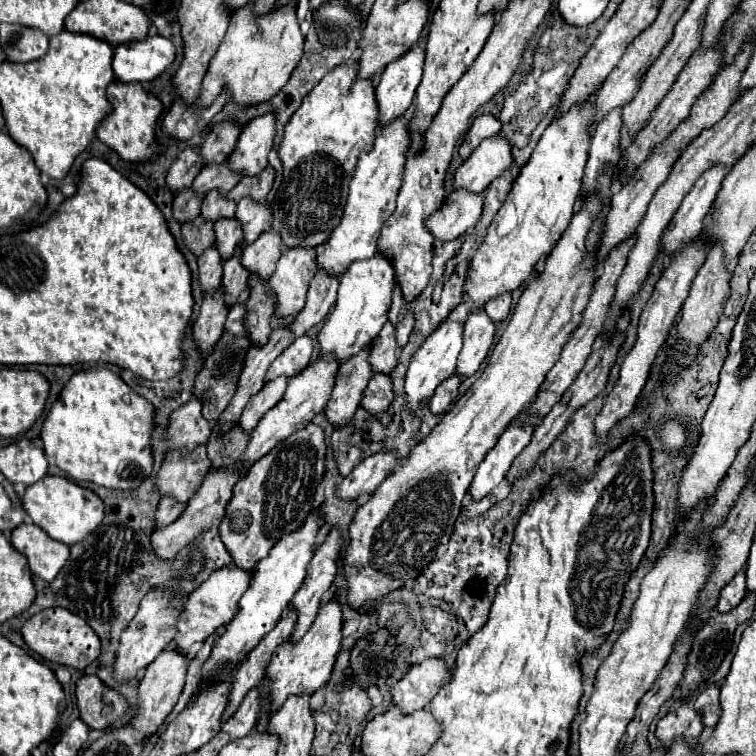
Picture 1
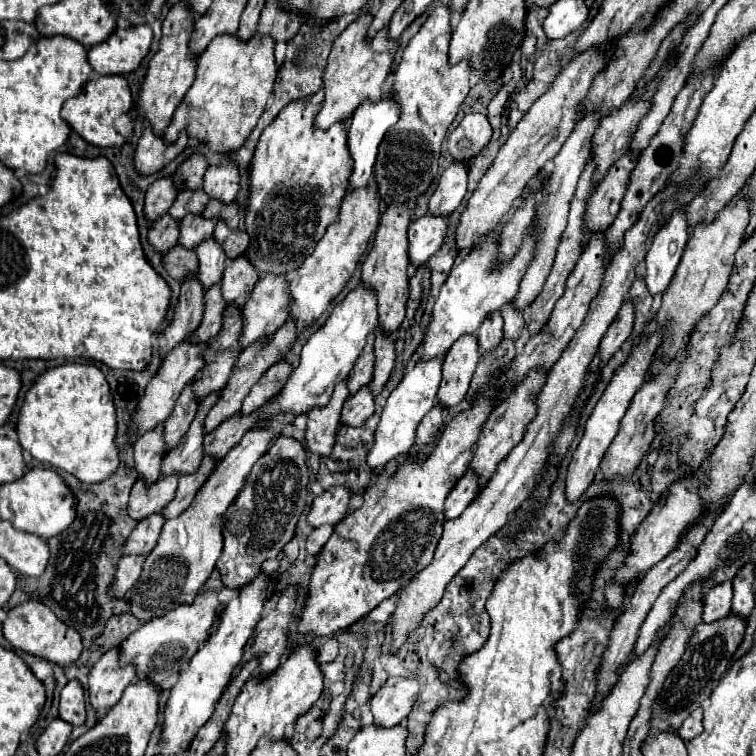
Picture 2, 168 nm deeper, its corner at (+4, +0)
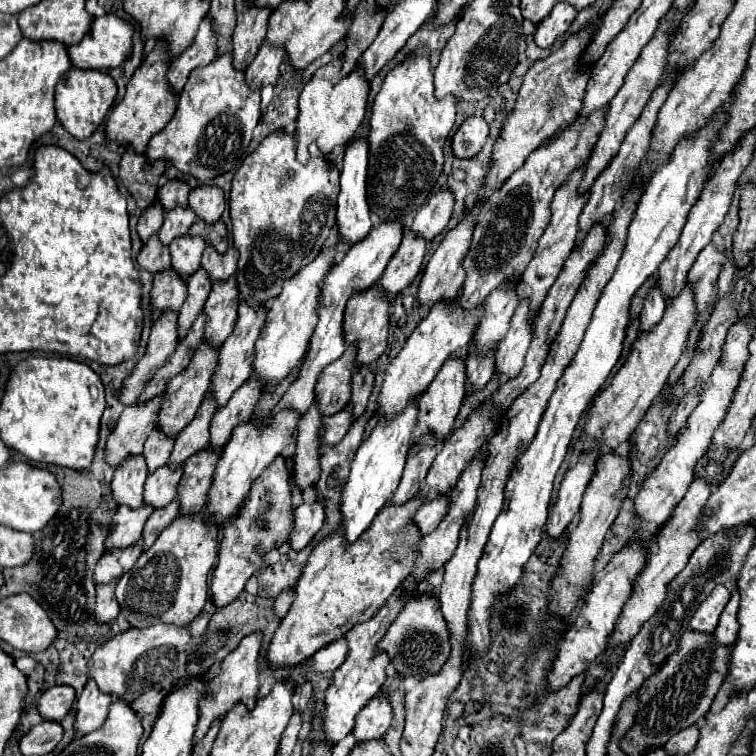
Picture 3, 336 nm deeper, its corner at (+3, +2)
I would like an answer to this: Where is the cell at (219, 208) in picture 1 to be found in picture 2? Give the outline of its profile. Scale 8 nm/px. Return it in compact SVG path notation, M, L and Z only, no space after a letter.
M186 216L180 220L180 238L178 244L186 250L194 250L198 244L208 240L214 232L216 222L204 220L202 216Z

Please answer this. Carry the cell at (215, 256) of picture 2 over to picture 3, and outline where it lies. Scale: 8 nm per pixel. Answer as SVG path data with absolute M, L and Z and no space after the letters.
M199 268L197 272L193 272L187 278L187 300L183 304L183 308L179 310L179 334L181 338L187 334L187 330L191 328L191 324L195 322L197 314L203 310L203 304L207 300L207 292L211 292L213 284L211 284L211 276L207 276L207 272L203 272L203 268Z

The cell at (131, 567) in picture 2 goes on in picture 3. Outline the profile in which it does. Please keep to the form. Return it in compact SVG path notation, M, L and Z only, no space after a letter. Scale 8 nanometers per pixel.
M113 580L111 584L99 584L97 586L97 608L95 608L95 616L97 622L113 622L119 614L119 602L115 600L115 584L117 580Z

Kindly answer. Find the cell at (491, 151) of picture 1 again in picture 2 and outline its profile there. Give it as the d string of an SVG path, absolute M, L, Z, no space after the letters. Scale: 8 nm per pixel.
M452 164L450 168L446 168L438 188L428 200L428 214L430 216L452 214L460 206L466 194L466 186L468 186L468 166Z

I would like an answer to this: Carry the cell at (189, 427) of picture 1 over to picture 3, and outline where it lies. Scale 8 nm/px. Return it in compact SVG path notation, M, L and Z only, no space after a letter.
M143 454L127 456L117 468L111 490L117 504L127 504L129 508L139 508L143 504L143 484L147 480L147 464L143 464Z

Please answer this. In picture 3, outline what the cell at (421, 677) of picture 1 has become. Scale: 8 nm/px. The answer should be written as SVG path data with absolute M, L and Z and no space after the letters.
M389 694L375 696L357 716L357 724L353 728L353 734L357 742L371 740L371 738L381 738L387 728L393 722L393 706L389 702Z

